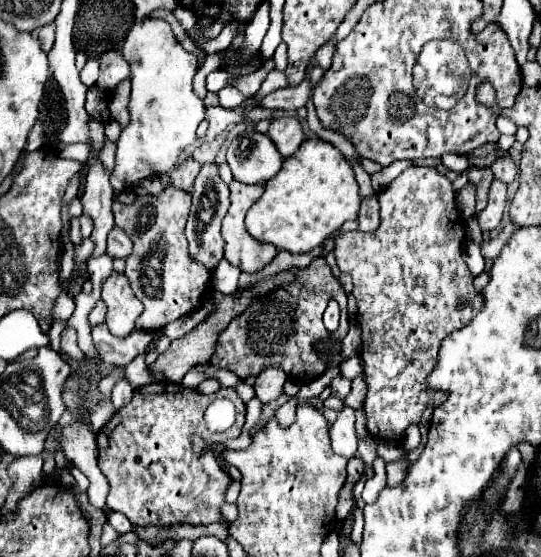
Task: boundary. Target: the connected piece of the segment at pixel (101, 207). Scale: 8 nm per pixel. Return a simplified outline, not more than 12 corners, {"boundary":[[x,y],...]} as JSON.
{"boundary":[[93,158],[81,194],[93,220],[89,260],[105,254],[115,226],[109,172]]}

